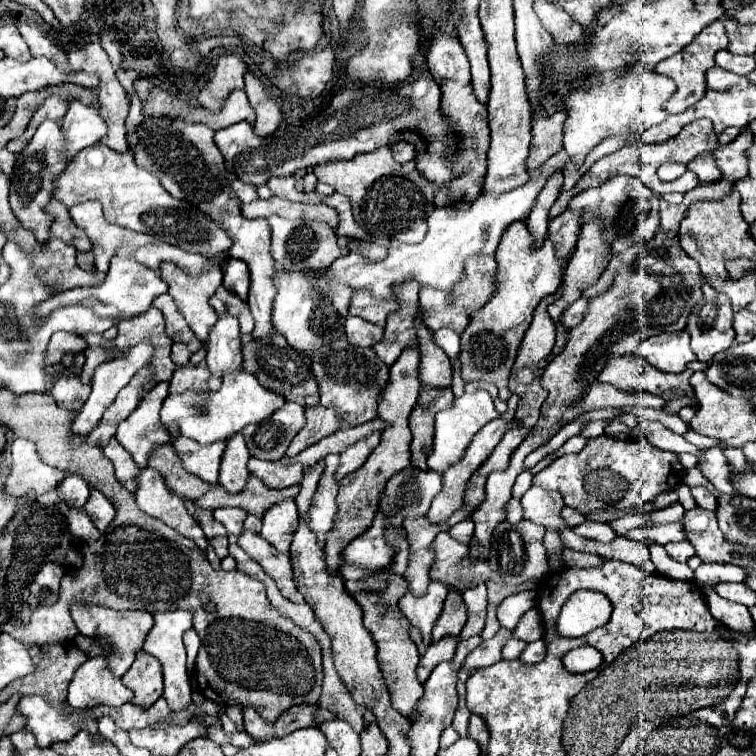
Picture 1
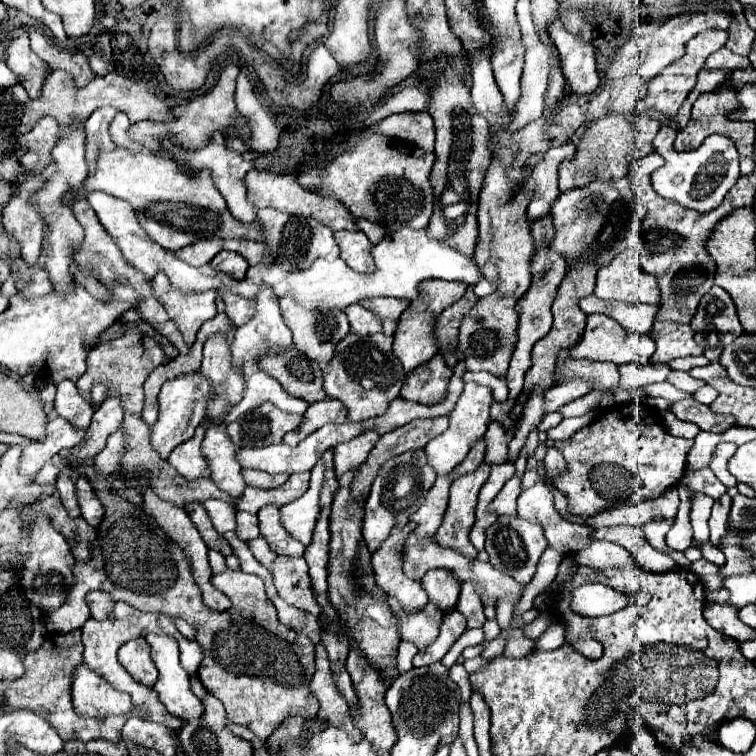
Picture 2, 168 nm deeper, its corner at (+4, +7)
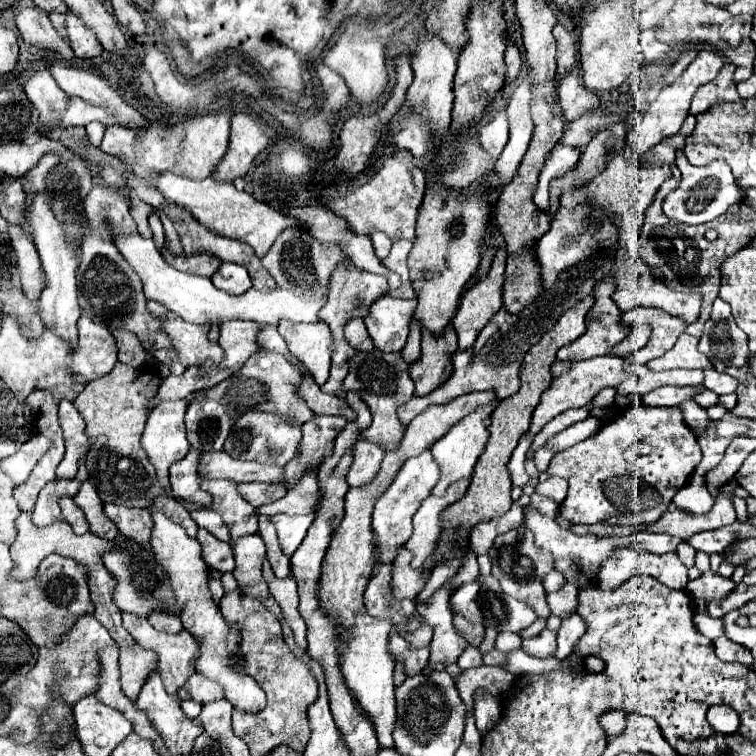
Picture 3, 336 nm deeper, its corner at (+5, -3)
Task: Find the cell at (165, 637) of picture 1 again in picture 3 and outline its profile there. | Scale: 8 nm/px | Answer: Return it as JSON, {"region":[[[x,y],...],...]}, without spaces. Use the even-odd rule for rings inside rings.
{"region":[[[158,669],[150,673],[136,703],[150,715],[150,721],[154,723],[154,727],[158,727],[160,735],[166,739],[166,745],[170,747],[170,751],[174,751],[174,755],[192,751],[192,743],[198,735],[202,735],[204,727],[184,715],[180,697],[166,691]]]}

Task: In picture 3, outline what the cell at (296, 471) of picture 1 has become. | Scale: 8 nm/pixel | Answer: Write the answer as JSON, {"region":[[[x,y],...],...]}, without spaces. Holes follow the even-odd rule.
{"region":[[[240,483],[238,491],[244,495],[244,499],[248,503],[252,503],[254,507],[260,507],[260,505],[266,505],[270,501],[284,497],[284,493],[288,489],[282,485],[278,487],[278,485],[270,485],[270,483]]]}

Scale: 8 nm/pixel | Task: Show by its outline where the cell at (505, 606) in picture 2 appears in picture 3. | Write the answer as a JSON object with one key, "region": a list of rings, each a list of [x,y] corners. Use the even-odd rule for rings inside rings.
{"region":[[[498,633],[496,649],[502,651],[502,653],[506,653],[506,651],[512,651],[512,649],[520,647],[520,643],[522,643],[522,639],[516,633]]]}

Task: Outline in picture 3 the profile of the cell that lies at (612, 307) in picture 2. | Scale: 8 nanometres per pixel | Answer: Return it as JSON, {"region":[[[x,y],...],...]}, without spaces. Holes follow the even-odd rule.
{"region":[[[632,309],[628,313],[622,313],[620,317],[620,325],[630,327],[630,325],[638,325],[644,323],[650,327],[650,341],[648,341],[648,361],[654,357],[660,357],[662,353],[666,353],[678,339],[678,335],[684,331],[686,323],[682,319],[676,319],[672,315],[666,315],[664,311],[658,309]]]}

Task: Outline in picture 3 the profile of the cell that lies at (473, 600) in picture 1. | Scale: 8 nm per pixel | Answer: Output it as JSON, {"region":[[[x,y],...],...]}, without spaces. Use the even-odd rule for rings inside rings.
{"region":[[[454,615],[454,627],[456,631],[474,647],[478,647],[484,639],[484,625],[478,625],[478,623],[470,623],[466,617],[462,615]]]}

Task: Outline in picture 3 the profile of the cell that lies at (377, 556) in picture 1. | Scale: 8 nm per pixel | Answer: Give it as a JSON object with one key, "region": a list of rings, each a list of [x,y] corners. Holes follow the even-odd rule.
{"region":[[[424,451],[422,455],[412,457],[402,465],[390,489],[378,499],[378,503],[374,505],[374,515],[372,515],[372,531],[374,531],[374,547],[380,561],[390,563],[396,557],[398,549],[408,543],[412,535],[412,517],[422,505],[422,501],[432,493],[434,485],[438,483],[438,475],[440,471],[430,451]]]}

